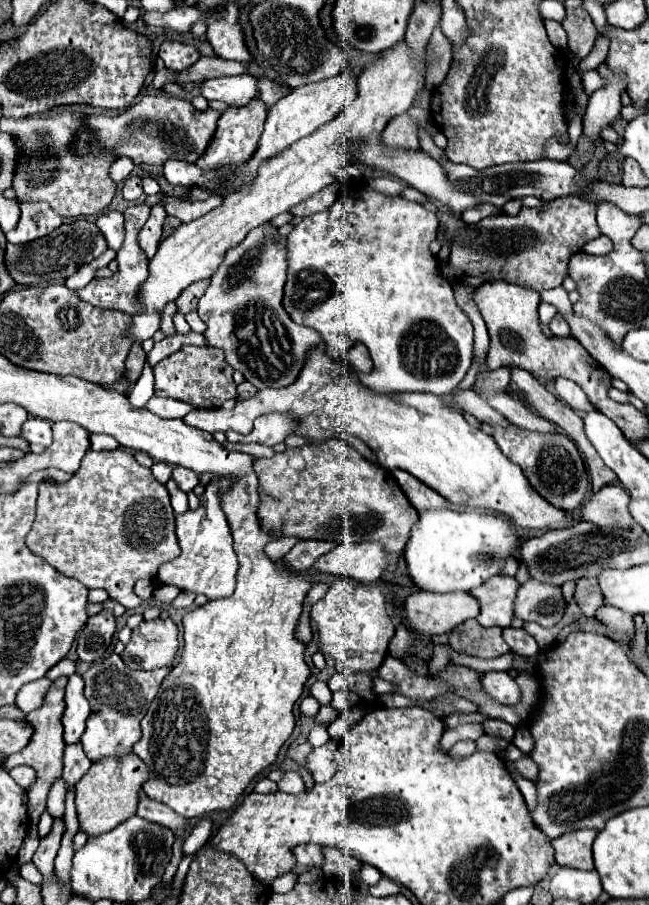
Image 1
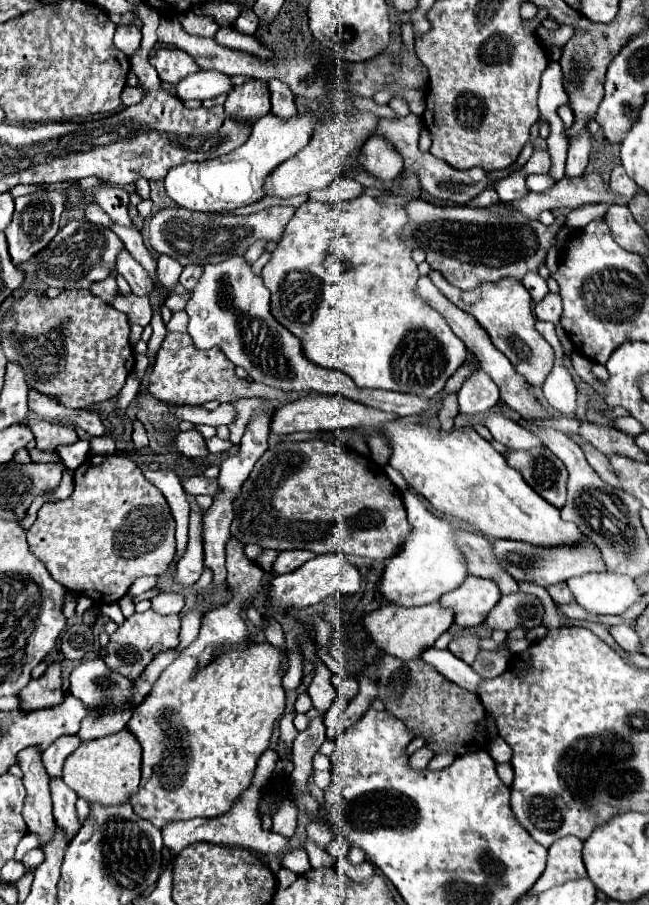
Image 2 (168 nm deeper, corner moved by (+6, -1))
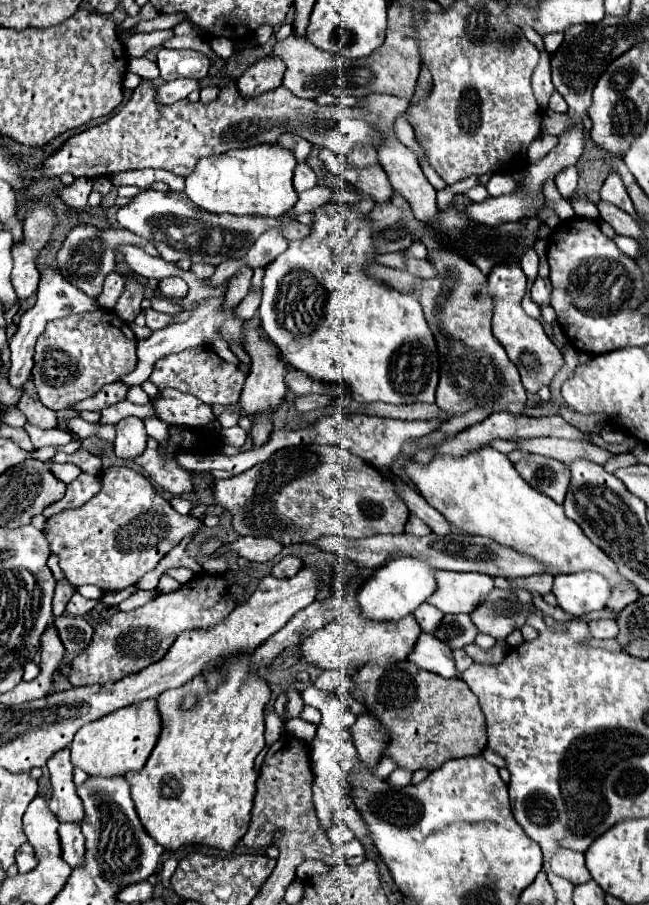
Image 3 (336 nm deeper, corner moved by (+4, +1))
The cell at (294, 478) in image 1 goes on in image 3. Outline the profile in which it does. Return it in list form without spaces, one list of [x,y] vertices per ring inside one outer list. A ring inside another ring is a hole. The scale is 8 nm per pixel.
[[[337,445],[281,449],[265,463],[231,479],[215,481],[213,495],[233,513],[233,529],[239,535],[265,535],[281,545],[309,543],[323,535],[343,535],[351,539],[379,533],[397,535],[403,533],[409,519],[409,509],[395,495],[393,483],[381,477],[375,467]]]

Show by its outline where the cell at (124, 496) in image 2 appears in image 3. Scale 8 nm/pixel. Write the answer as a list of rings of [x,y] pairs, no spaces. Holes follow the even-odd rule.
[[[111,467],[103,473],[103,491],[83,507],[49,519],[45,535],[51,539],[51,551],[59,555],[59,567],[75,587],[91,583],[101,591],[117,591],[137,583],[185,535],[199,527],[201,519],[179,515],[141,473],[129,467]]]

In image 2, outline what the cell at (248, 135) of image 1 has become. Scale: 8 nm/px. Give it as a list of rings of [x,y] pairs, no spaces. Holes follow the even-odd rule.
[[[249,81],[243,87],[235,87],[225,101],[225,113],[237,123],[253,125],[261,115],[271,111],[269,89],[263,81]]]

